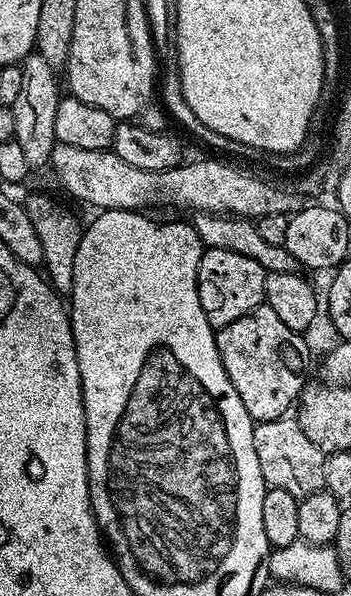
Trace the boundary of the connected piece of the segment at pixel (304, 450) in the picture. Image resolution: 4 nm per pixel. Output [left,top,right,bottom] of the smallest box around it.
[253,419,328,497]

